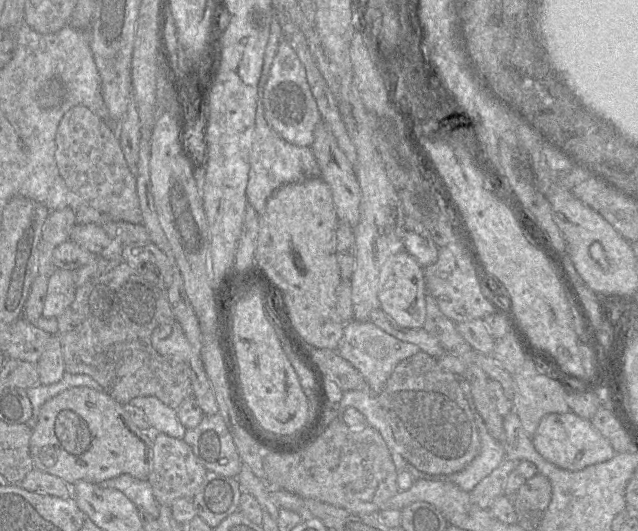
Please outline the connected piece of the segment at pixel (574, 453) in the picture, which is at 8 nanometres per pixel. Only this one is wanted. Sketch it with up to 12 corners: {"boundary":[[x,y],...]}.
{"boundary":[[572,412],[545,415],[531,437],[569,471],[612,459],[611,444]]}

